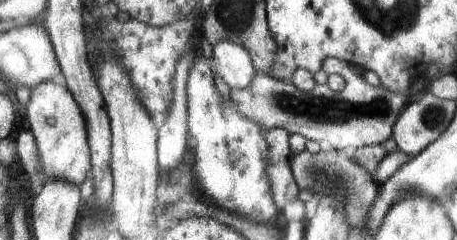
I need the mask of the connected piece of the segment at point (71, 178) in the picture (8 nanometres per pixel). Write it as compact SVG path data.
M54 79L38 85L32 91L27 113L29 129L35 133L39 143L41 167L47 173L47 181L65 179L79 187L83 185L93 169L88 119L67 83Z

